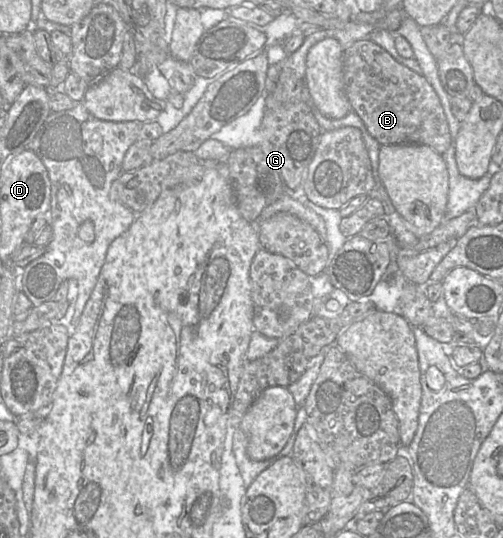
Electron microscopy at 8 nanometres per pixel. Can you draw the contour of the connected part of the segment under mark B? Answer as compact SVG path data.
M370 39L356 41L344 51L342 73L345 93L353 111L359 115L369 134L380 145L417 143L427 145L442 155L453 143L443 107L425 77L398 63Z

